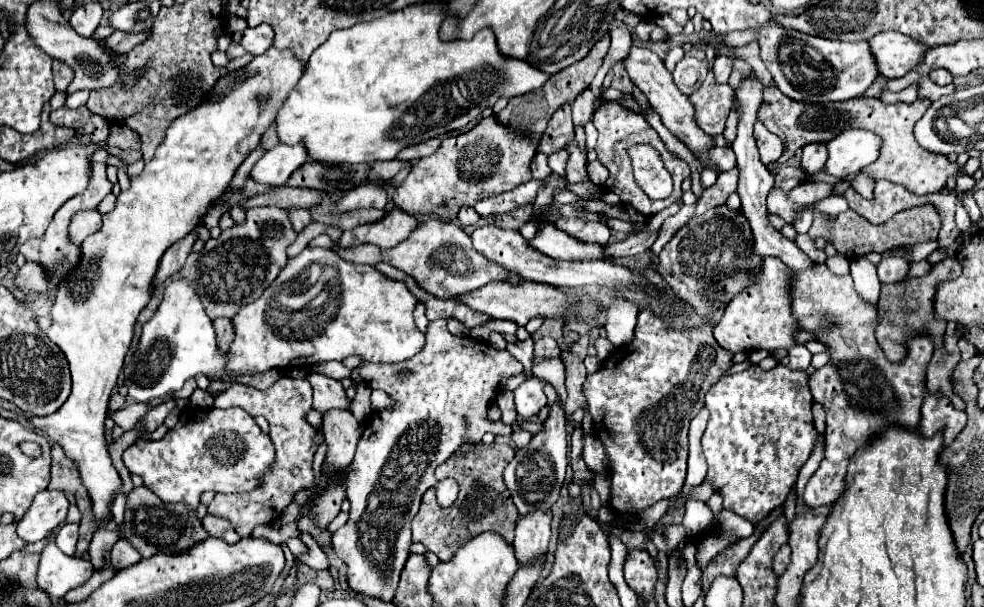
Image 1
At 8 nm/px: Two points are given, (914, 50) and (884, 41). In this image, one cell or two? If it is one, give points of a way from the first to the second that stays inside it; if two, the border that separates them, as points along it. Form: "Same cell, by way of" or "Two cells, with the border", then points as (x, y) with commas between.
Same cell, by way of (899, 48)

